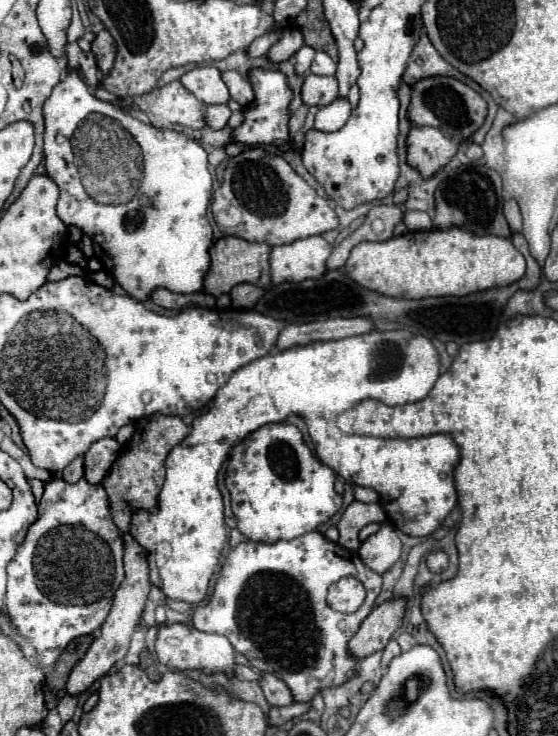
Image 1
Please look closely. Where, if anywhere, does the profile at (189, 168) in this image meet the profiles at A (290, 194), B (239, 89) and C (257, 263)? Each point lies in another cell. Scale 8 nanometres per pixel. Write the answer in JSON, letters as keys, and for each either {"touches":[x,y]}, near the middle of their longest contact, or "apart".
{"A":{"touches":[211,202]},"B":"apart","C":{"touches":[209,266]}}

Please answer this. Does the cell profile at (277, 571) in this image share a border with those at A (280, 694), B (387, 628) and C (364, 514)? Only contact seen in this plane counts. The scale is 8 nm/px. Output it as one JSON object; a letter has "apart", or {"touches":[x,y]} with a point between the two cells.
{"A":{"touches":[283,681]},"B":{"touches":[355,633]},"C":{"touches":[345,548]}}

